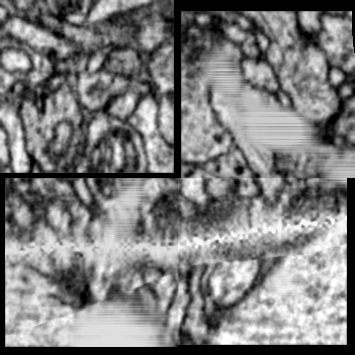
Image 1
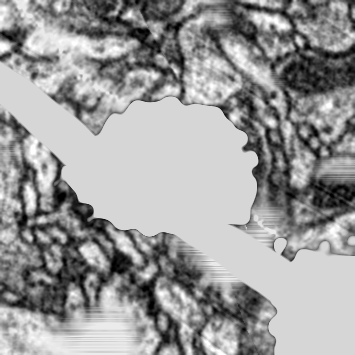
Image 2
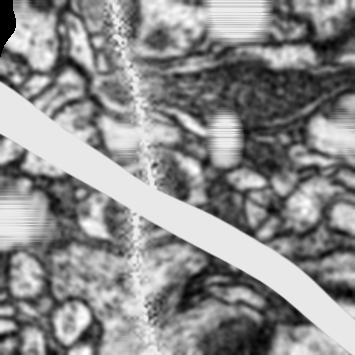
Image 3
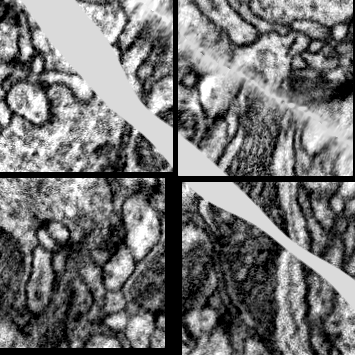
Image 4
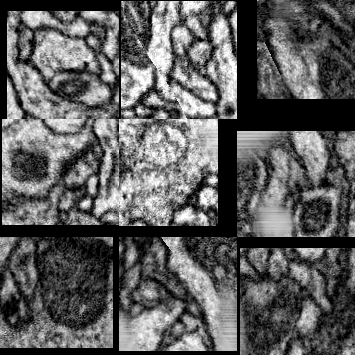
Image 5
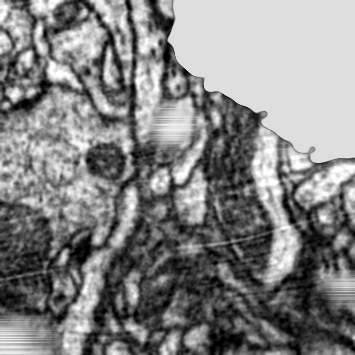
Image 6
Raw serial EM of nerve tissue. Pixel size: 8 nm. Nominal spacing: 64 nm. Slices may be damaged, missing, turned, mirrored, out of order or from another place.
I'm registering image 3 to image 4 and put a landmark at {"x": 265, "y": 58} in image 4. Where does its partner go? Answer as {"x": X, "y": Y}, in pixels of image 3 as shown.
{"x": 91, "y": 70}

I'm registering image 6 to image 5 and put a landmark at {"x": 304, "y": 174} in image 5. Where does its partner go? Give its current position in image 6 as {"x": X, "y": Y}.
{"x": 172, "y": 186}

